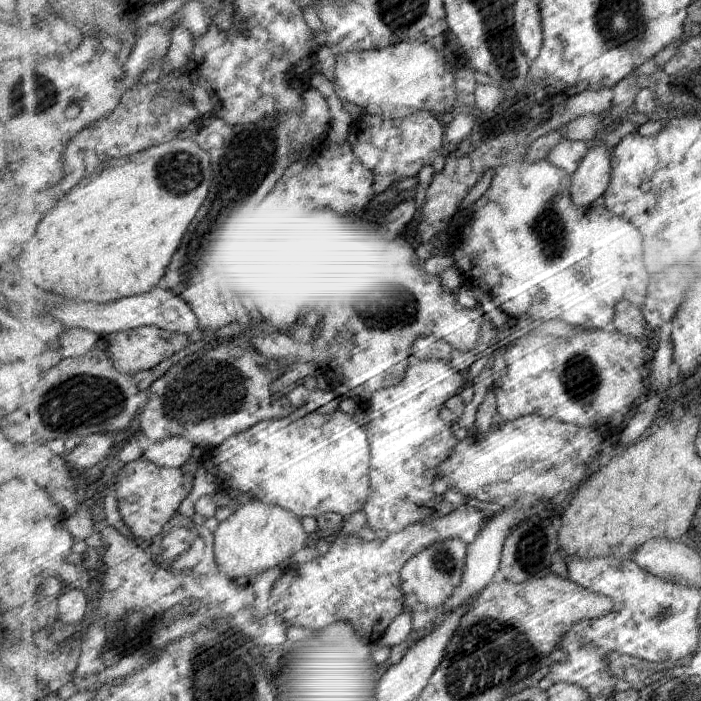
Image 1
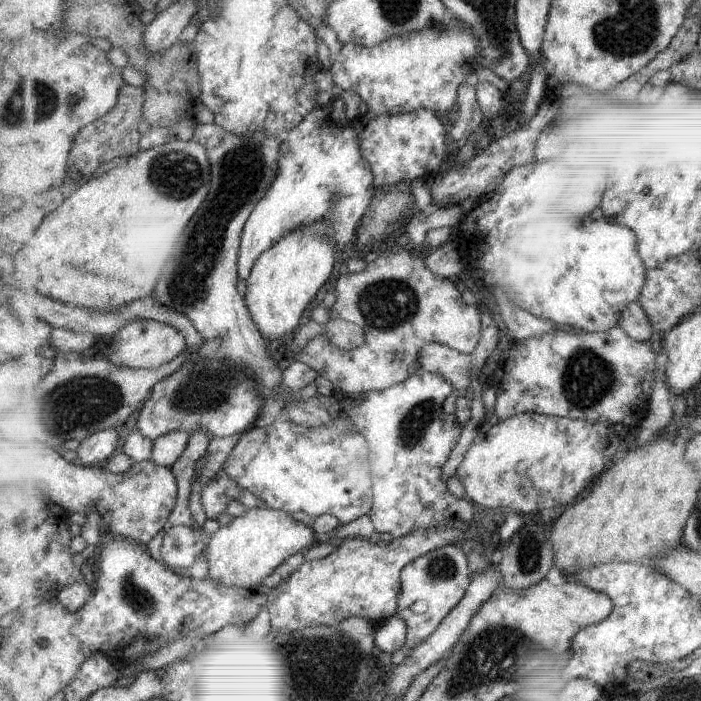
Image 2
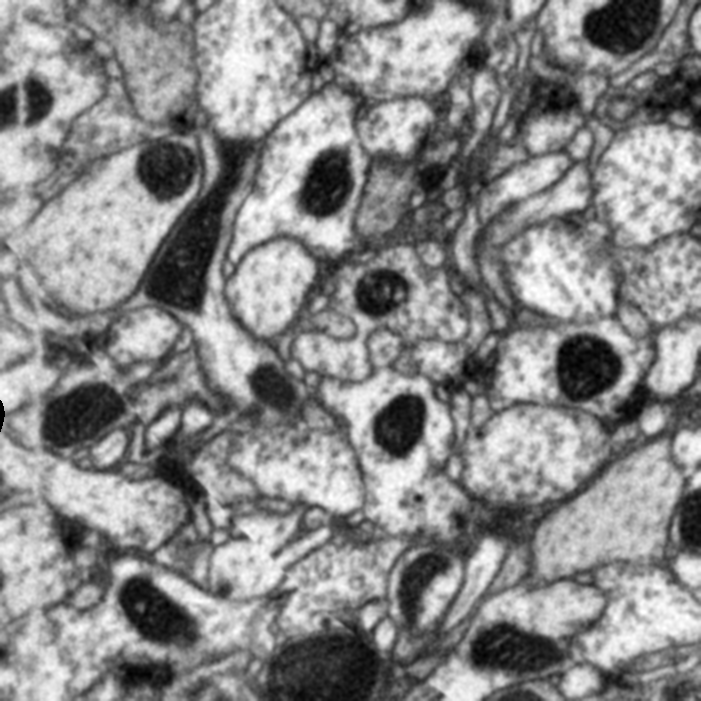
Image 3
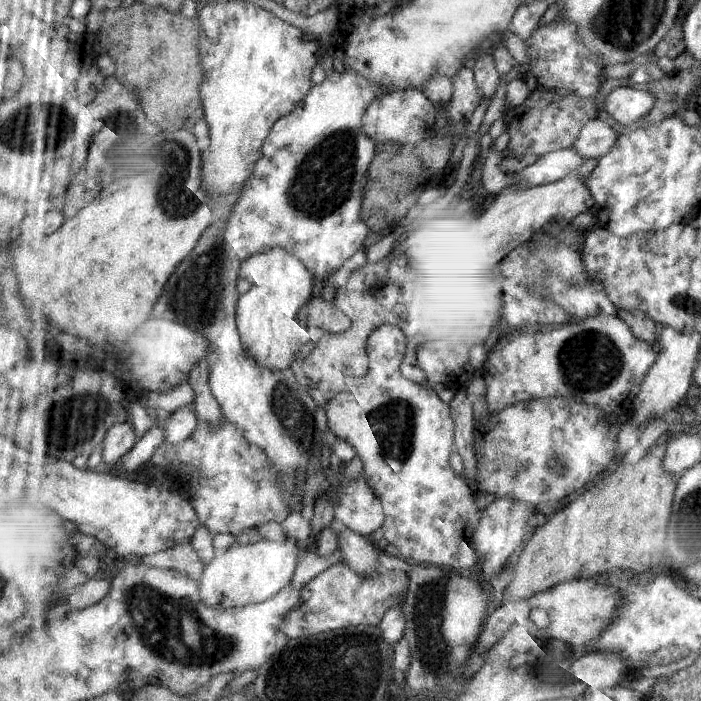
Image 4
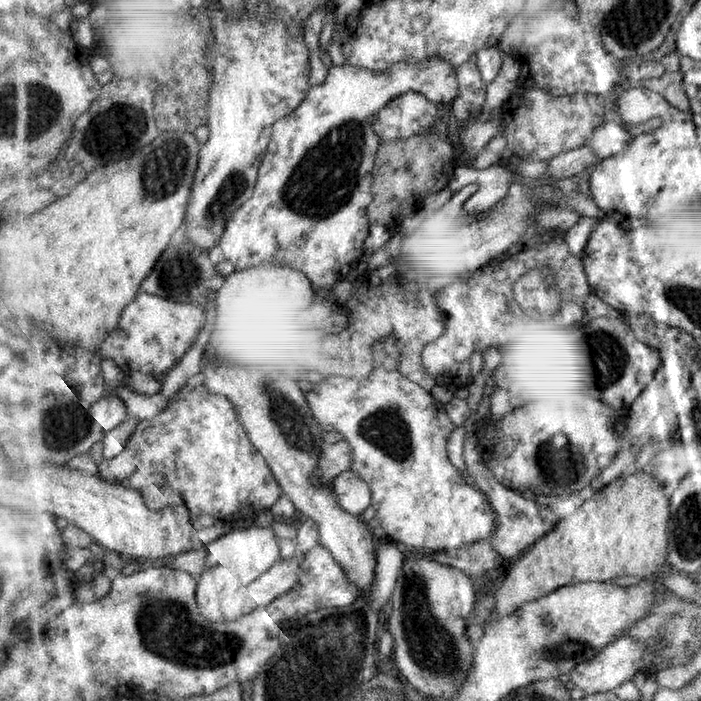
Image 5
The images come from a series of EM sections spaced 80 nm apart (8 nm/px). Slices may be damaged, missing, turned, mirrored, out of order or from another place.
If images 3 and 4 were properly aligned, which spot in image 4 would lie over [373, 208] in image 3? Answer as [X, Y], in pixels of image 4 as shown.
[372, 206]

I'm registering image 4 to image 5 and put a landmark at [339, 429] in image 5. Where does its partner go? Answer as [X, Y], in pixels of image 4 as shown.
[355, 448]

